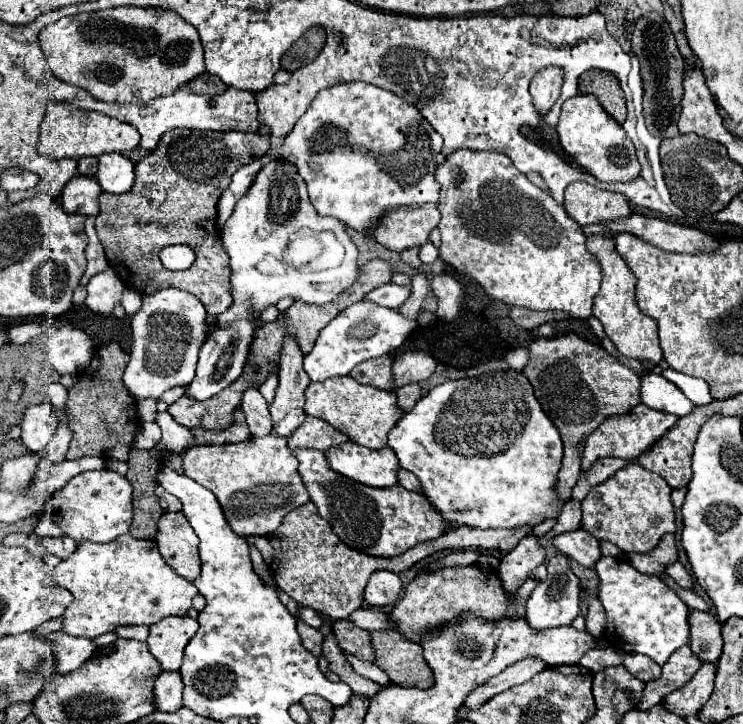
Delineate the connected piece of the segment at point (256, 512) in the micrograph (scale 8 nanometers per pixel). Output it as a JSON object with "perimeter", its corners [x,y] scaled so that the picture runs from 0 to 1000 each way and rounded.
{"perimeter":[[[369,599],[320,613],[258,616],[248,624],[248,655],[293,688],[304,721],[320,740],[363,740],[390,704],[417,691],[398,646],[401,635],[390,627],[385,605]]]}

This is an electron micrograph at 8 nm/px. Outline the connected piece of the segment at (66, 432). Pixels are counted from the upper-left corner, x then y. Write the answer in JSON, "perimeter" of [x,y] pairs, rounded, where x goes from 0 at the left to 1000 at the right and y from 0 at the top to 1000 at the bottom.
{"perimeter":[[[78,588],[70,610],[65,613],[65,622],[62,622],[62,633],[73,641],[81,641],[89,635],[89,624],[92,624],[92,613],[97,608],[97,597],[94,591],[83,591]]]}

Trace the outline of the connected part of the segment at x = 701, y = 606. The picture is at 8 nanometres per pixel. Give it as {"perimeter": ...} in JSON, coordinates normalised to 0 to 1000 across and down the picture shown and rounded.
{"perimeter":[[[913,809],[913,823],[926,834],[926,840],[937,840],[937,843],[953,843],[953,834],[939,823],[939,820],[934,820],[931,815],[926,815],[926,812],[918,812],[918,809]]]}

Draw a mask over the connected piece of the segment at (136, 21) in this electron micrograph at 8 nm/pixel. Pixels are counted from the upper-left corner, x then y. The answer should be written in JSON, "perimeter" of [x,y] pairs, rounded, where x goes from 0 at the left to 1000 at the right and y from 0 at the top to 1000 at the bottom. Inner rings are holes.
{"perimeter":[[[170,8],[170,11],[148,11],[121,19],[89,22],[62,36],[54,44],[54,61],[65,83],[65,91],[81,110],[105,119],[110,124],[118,124],[129,138],[145,144],[153,141],[194,144],[199,138],[234,130],[237,124],[242,124],[277,97],[272,61],[264,39],[258,39],[250,28],[226,14],[205,14],[205,11],[197,14],[197,11]]]}

